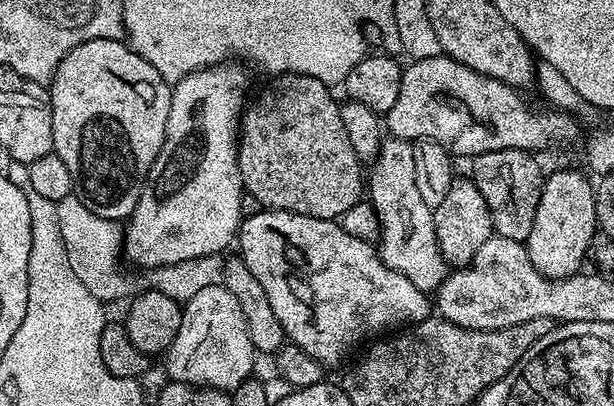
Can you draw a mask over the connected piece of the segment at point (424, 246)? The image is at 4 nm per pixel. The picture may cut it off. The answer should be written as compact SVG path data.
M393 137L380 145L380 150L370 163L372 171L367 171L366 174L366 198L380 216L380 258L387 266L394 268L394 272L402 272L402 276L406 276L406 280L410 280L414 288L435 292L448 277L450 267L434 236L433 207L422 204L422 195L414 180L412 148L413 143Z

